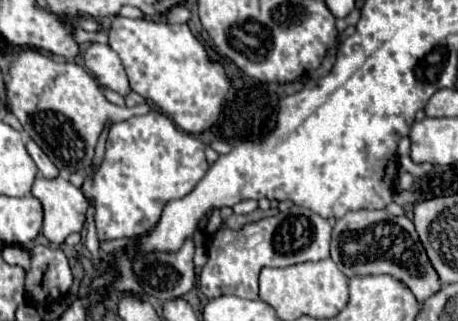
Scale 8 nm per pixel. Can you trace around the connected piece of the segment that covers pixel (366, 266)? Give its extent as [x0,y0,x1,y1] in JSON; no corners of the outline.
[331,210,441,302]

